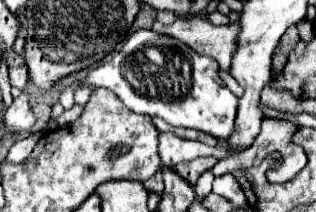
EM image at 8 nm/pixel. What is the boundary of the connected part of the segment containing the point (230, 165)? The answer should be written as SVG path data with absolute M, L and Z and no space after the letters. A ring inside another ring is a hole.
M263 119L261 131L255 137L253 145L233 157L227 157L219 161L211 173L215 177L221 177L225 173L233 173L235 169L247 169L253 165L259 165L265 157L269 157L273 151L281 151L291 143L291 135L295 133L297 125L285 121L285 119Z

